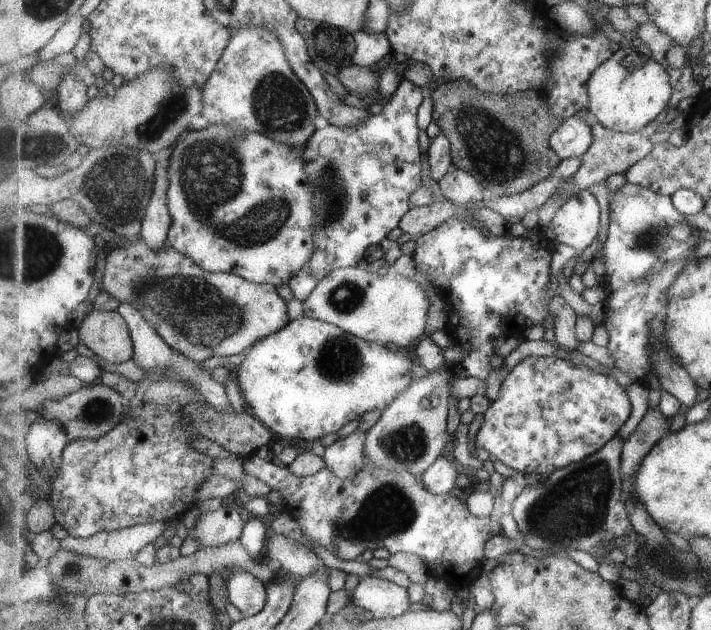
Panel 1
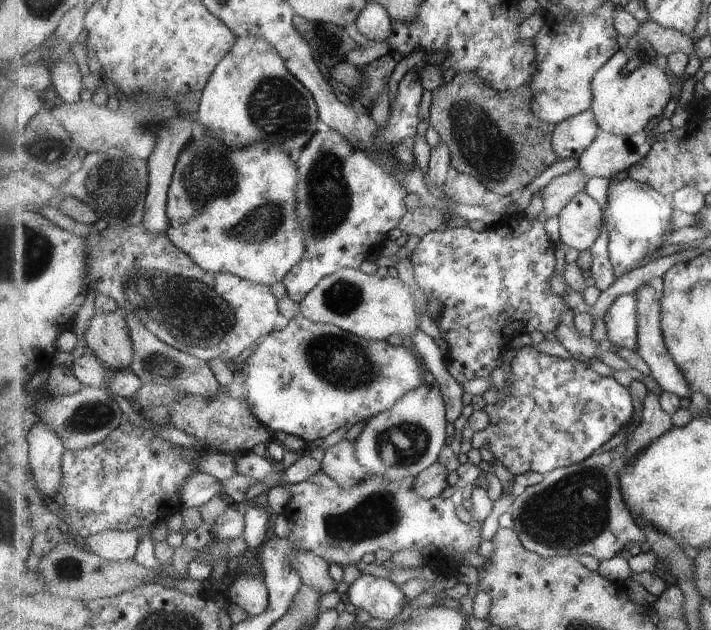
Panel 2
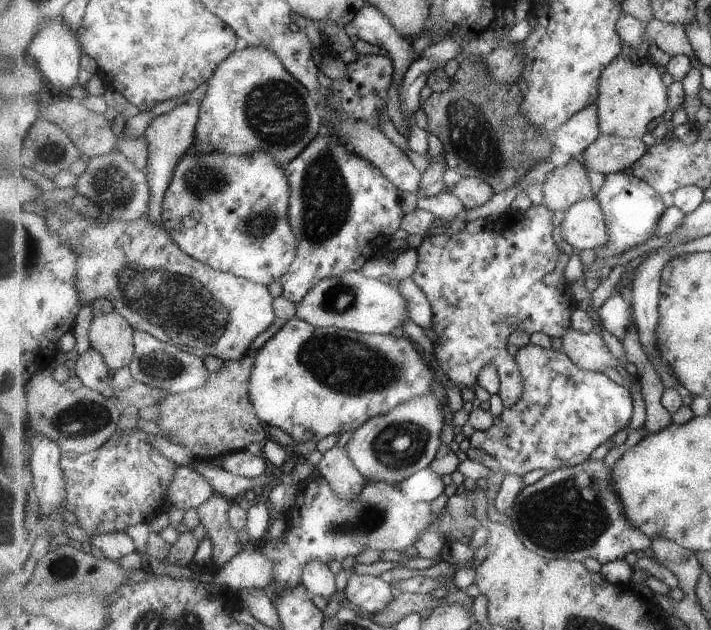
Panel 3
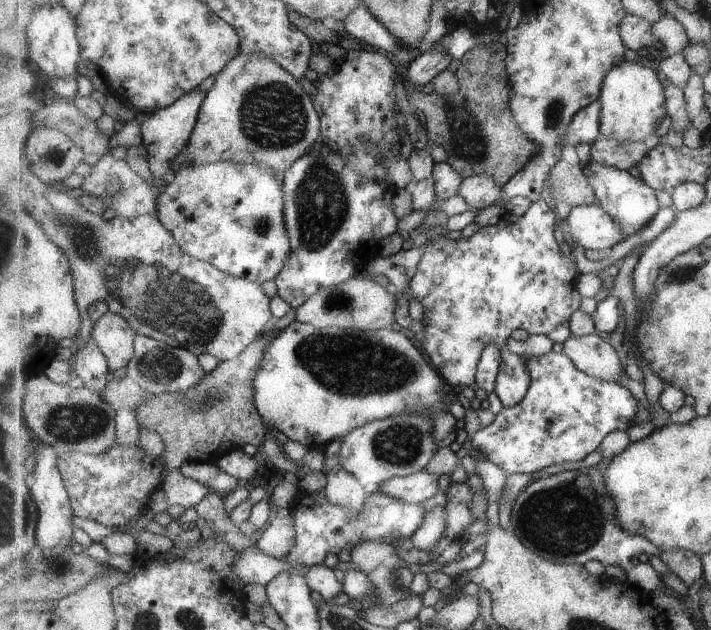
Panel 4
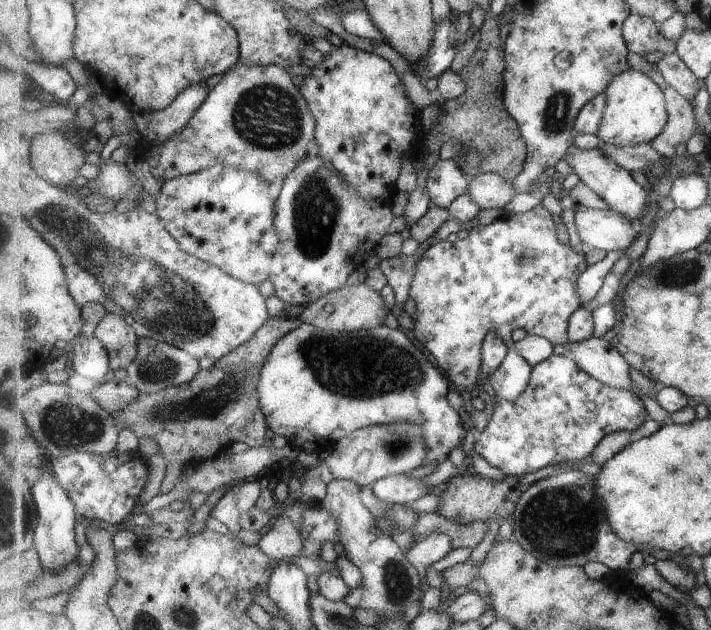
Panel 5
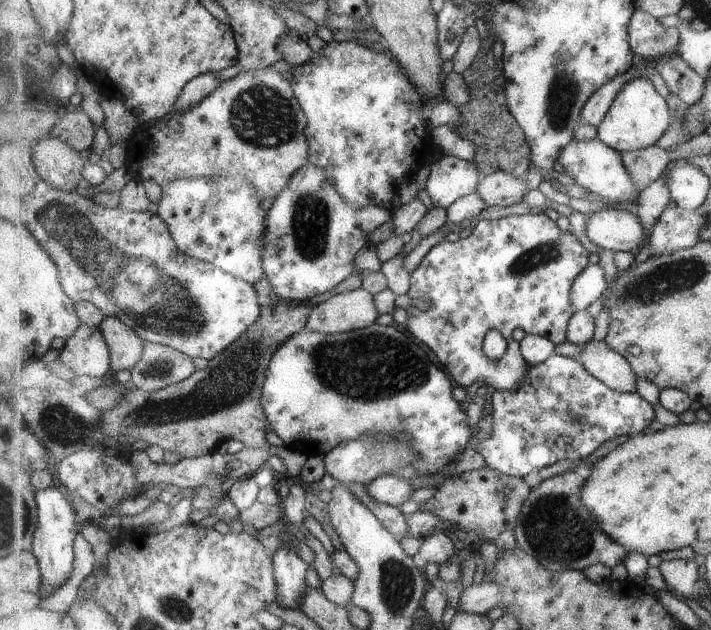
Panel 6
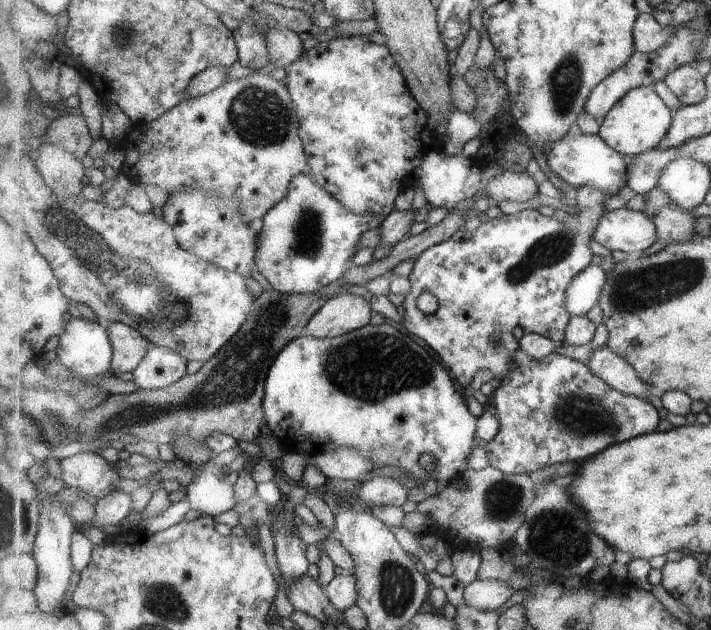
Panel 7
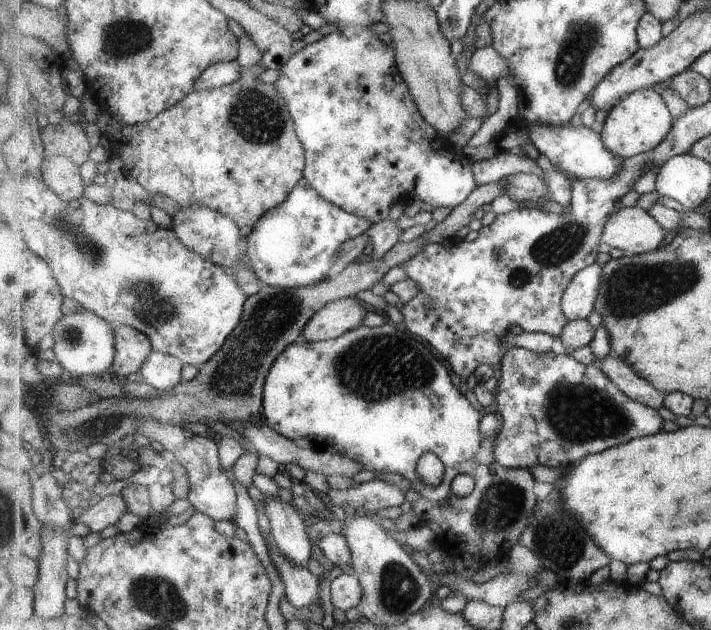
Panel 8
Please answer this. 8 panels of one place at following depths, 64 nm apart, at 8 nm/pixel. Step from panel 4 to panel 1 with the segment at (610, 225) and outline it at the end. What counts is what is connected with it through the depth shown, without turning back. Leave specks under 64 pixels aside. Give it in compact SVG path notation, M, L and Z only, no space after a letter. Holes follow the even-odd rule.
M587 190L573 196L552 220L556 240L579 253L593 244L601 228L601 206Z

